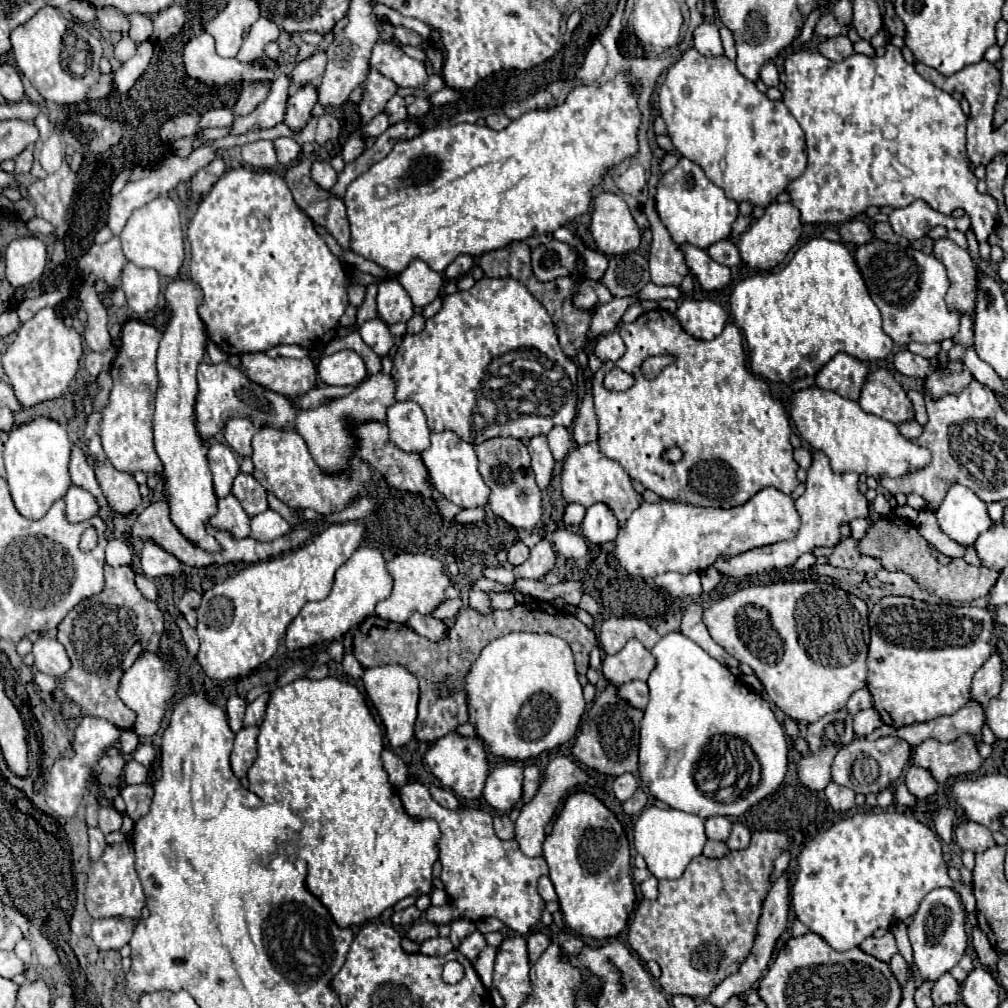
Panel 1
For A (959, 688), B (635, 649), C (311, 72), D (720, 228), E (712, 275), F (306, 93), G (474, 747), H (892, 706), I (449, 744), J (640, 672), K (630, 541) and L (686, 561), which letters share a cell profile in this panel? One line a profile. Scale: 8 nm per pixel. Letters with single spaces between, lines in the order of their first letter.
A H
B J
C
D
E
F
G I
K L

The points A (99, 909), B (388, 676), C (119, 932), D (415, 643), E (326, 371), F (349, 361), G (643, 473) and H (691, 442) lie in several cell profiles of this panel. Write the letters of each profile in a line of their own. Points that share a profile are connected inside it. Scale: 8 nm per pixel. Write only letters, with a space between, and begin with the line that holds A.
A
B
C
D
E F
G H

